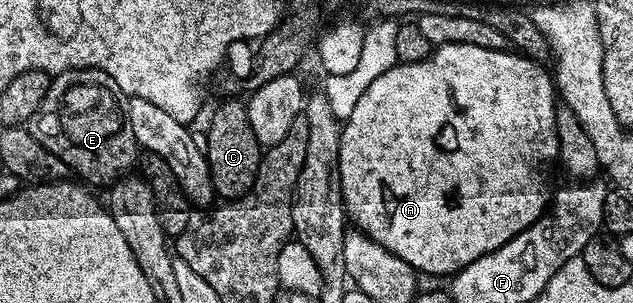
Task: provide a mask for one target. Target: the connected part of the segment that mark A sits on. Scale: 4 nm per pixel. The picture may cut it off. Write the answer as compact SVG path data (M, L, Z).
M454 43L453 45L435 46L427 59L419 61L418 63L406 63L405 65L397 63L393 69L386 71L386 75L378 75L378 79L374 79L374 83L370 83L370 87L366 87L365 93L362 94L362 99L358 99L358 103L354 103L348 120L343 122L340 131L340 150L338 151L340 190L344 196L344 207L351 224L359 229L360 232L365 233L374 243L378 243L384 247L386 251L398 255L398 259L406 259L406 263L410 263L410 267L420 275L424 275L424 273L445 273L445 275L457 273L459 269L464 269L470 263L474 263L474 259L482 259L482 255L486 255L490 251L502 247L510 239L514 239L522 231L526 231L526 227L530 227L544 214L544 210L547 209L550 204L550 194L554 189L554 185L548 182L548 165L544 161L555 162L560 156L560 144L558 143L558 135L556 134L558 90L554 84L553 74L549 72L549 70L547 73L544 68L545 66L541 64L541 62L531 61L530 58L525 57L524 54L519 51L474 47L470 43Z

